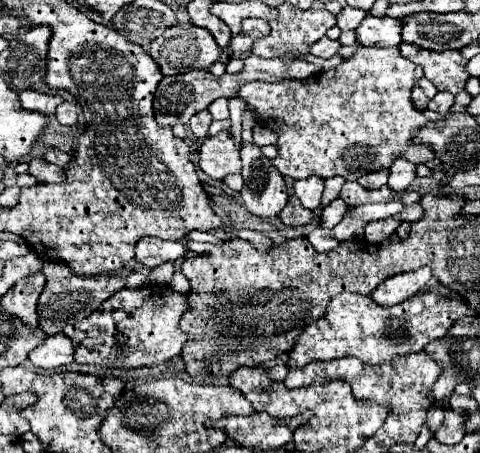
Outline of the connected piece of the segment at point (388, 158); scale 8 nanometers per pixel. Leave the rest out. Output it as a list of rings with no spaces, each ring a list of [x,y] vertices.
[[[361,47],[337,69],[315,73],[307,79],[281,79],[277,83],[251,81],[239,89],[239,97],[257,111],[259,123],[267,125],[277,135],[277,157],[271,163],[283,177],[303,179],[317,175],[327,179],[341,175],[355,181],[365,173],[391,167],[397,157],[405,157],[415,165],[435,159],[431,147],[413,143],[413,135],[431,123],[411,101],[411,89],[415,83],[413,69],[415,65],[409,63],[409,59],[403,59],[399,49]]]

